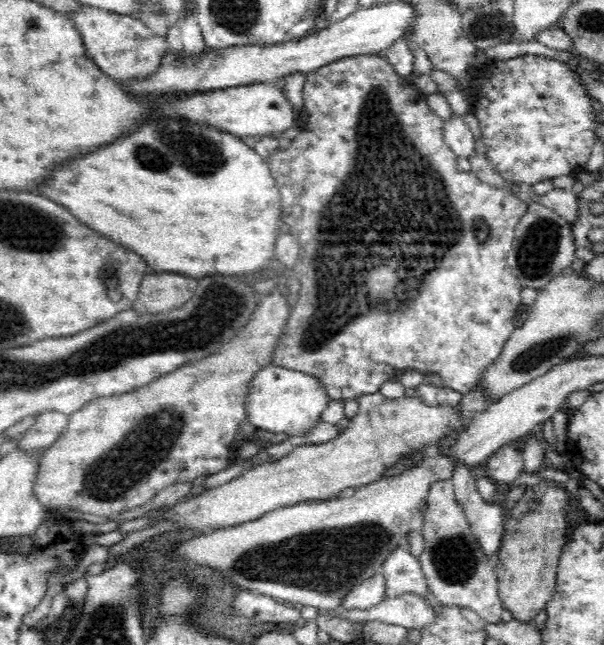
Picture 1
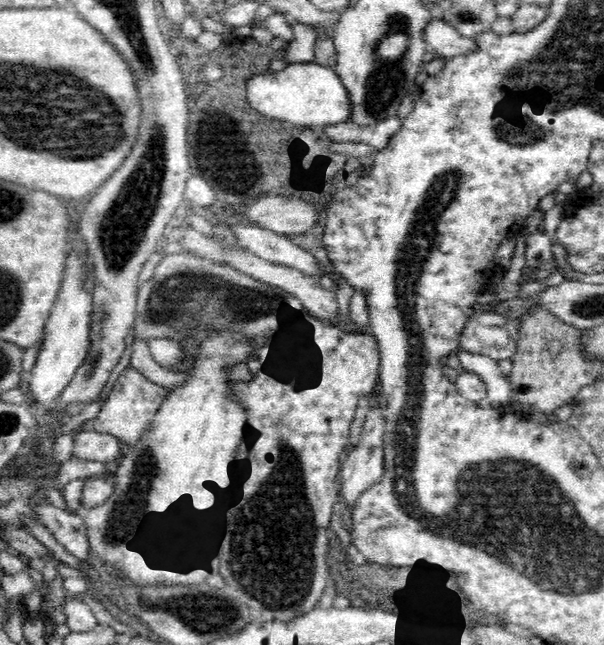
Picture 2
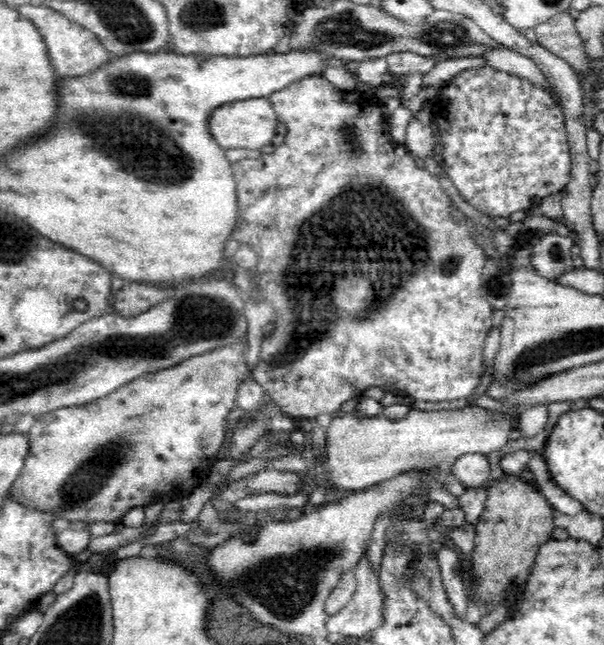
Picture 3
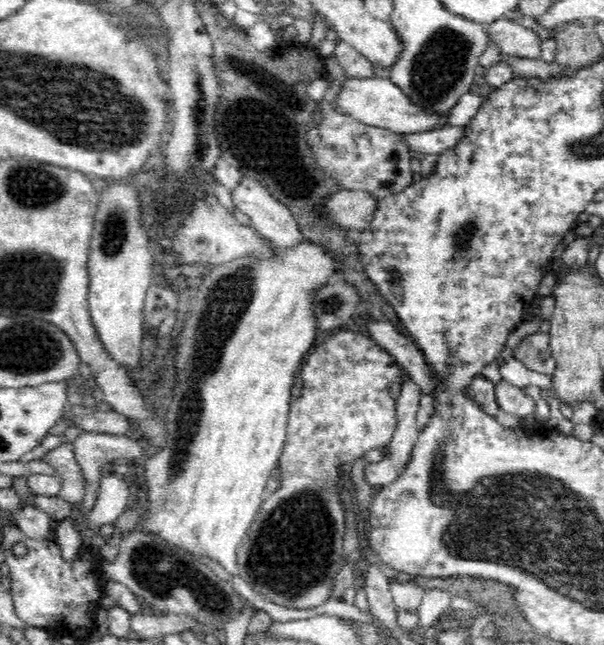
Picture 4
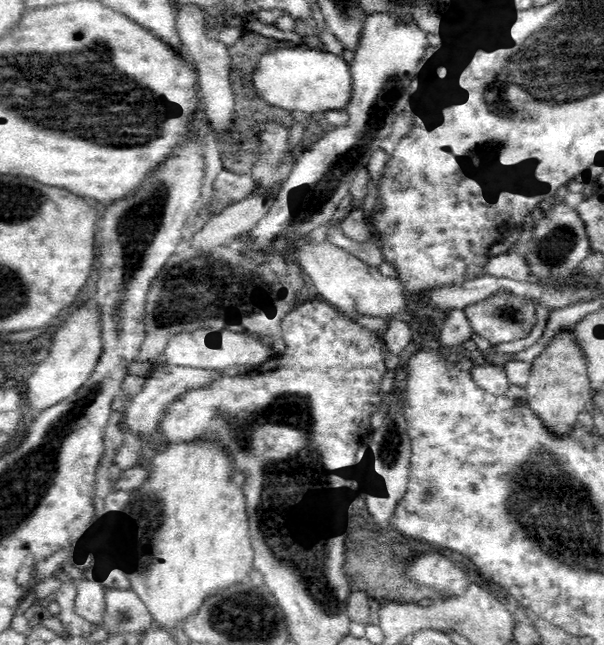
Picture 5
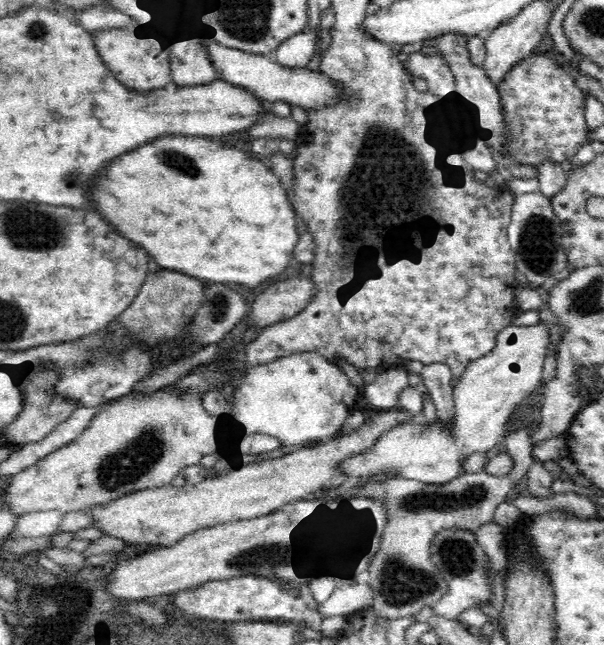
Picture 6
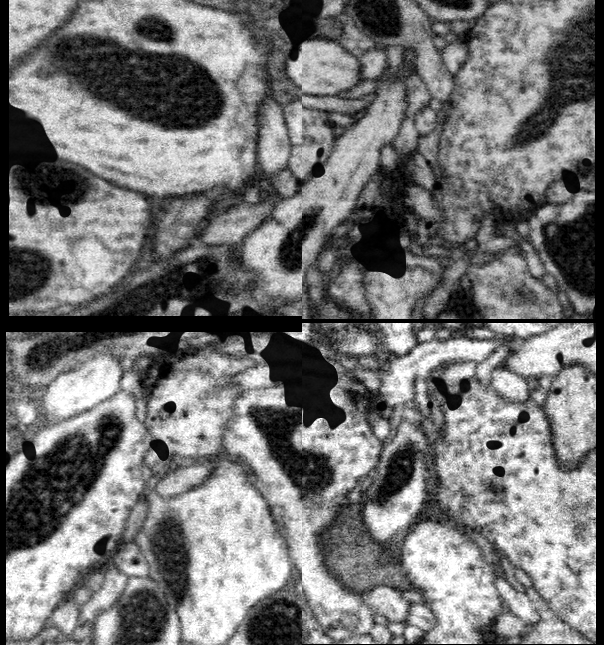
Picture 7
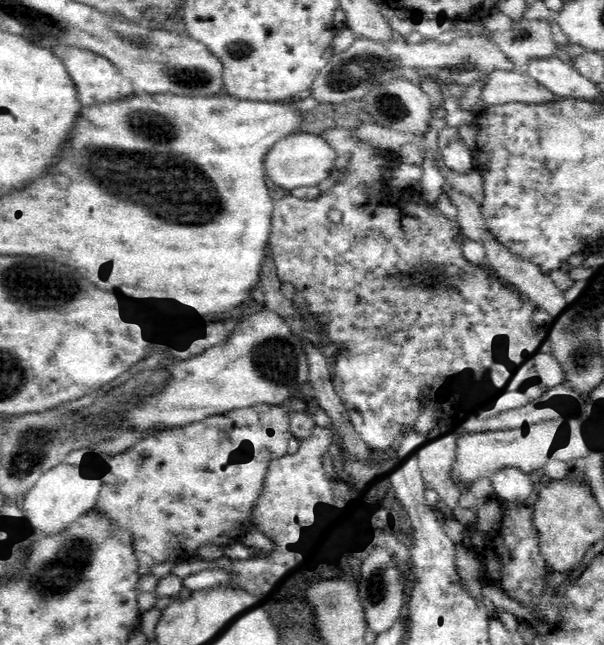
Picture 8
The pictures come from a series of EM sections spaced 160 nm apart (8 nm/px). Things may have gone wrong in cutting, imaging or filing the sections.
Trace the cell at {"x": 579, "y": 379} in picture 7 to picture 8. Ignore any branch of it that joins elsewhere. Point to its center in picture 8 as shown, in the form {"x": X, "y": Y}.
{"x": 569, "y": 520}

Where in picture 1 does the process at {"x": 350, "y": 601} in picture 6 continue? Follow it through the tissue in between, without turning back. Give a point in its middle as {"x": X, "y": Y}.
{"x": 365, "y": 596}

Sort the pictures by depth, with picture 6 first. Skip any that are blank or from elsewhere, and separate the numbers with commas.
6, 1, 3, 8, 7, 5, 2, 4

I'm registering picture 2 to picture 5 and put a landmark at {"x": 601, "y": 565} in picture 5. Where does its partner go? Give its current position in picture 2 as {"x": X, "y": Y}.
{"x": 579, "y": 580}

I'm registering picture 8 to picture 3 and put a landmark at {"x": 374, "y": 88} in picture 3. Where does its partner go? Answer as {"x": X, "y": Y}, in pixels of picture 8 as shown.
{"x": 417, "y": 122}

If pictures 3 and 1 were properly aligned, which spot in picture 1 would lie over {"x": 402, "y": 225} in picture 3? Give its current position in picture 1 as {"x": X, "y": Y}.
{"x": 431, "y": 212}

